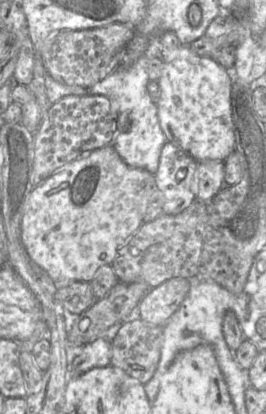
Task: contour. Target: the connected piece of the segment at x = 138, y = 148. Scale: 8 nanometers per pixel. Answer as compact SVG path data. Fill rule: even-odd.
M142 56L131 67L122 68L118 65L106 78L91 87L66 85L57 82L46 73L44 78L46 95L50 103L56 103L65 96L106 96L117 109L117 127L112 146L121 159L130 167L142 168L152 174L157 172L161 151L167 138L161 129L157 104L148 92L148 63L150 59Z

